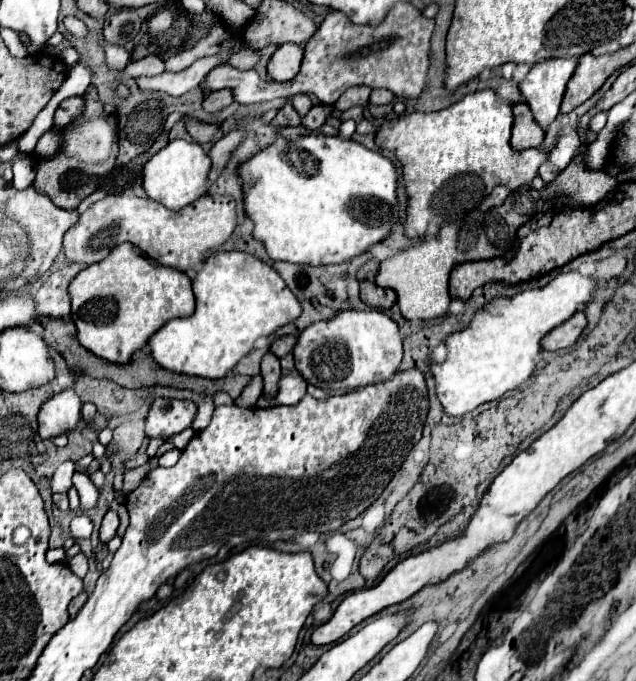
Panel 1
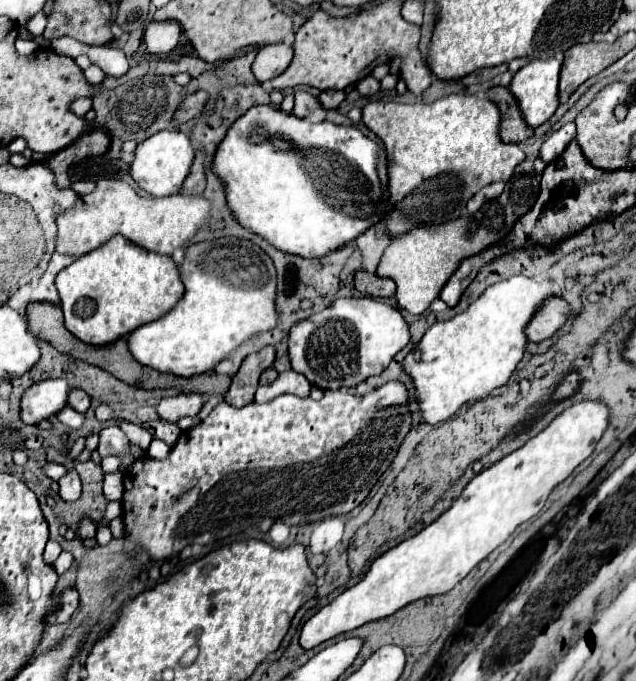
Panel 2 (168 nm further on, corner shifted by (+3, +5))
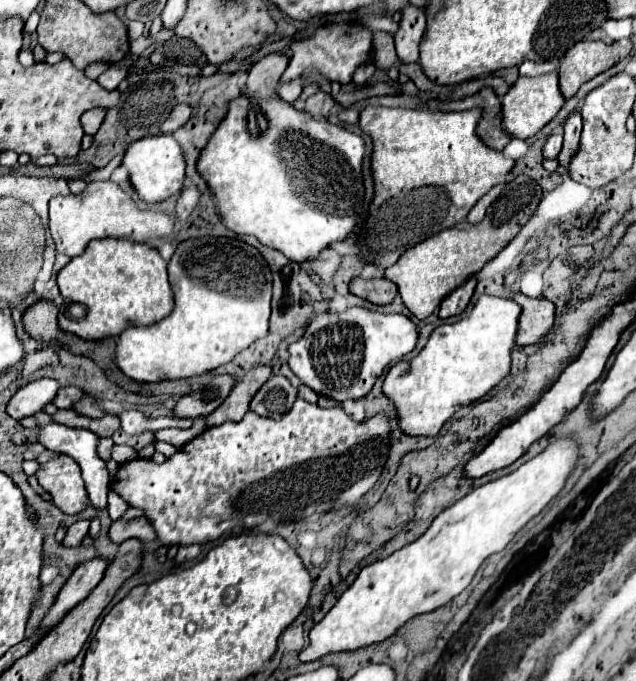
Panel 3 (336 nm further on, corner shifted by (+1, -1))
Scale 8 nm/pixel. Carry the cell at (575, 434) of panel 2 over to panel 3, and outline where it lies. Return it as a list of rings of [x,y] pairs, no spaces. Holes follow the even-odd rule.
[[[574,435],[558,437],[516,471],[472,489],[466,497],[444,509],[422,537],[394,551],[390,557],[364,567],[326,617],[312,627],[310,645],[300,651],[300,661],[314,661],[328,653],[380,643],[414,615],[434,611],[462,593],[484,559],[502,551],[564,489],[566,479],[578,463],[578,449],[580,443]]]

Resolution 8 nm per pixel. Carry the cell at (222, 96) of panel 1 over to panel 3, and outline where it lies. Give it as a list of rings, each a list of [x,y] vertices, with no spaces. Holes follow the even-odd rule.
[[[180,103],[178,107],[174,107],[170,117],[162,123],[162,133],[174,133],[176,129],[180,129],[182,125],[188,123],[190,115],[192,115],[192,107],[186,103]]]

